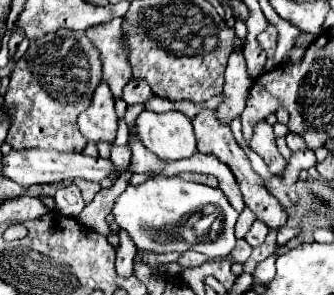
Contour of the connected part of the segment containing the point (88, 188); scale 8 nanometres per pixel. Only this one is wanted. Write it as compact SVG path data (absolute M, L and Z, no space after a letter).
M75 179L73 183L81 189L81 195L85 197L85 205L87 205L89 201L93 201L95 193L101 189L101 187L99 187L99 183L89 183L89 181L85 181L85 179Z

